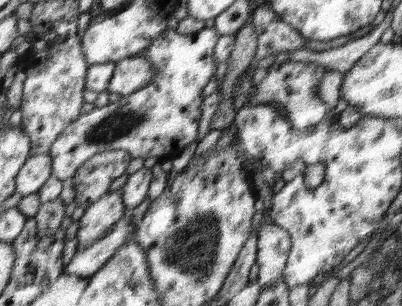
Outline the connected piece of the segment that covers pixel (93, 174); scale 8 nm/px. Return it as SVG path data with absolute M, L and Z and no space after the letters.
M116 149L99 153L82 165L71 179L76 187L78 205L88 209L110 194L113 184L125 180L131 159L127 150Z

